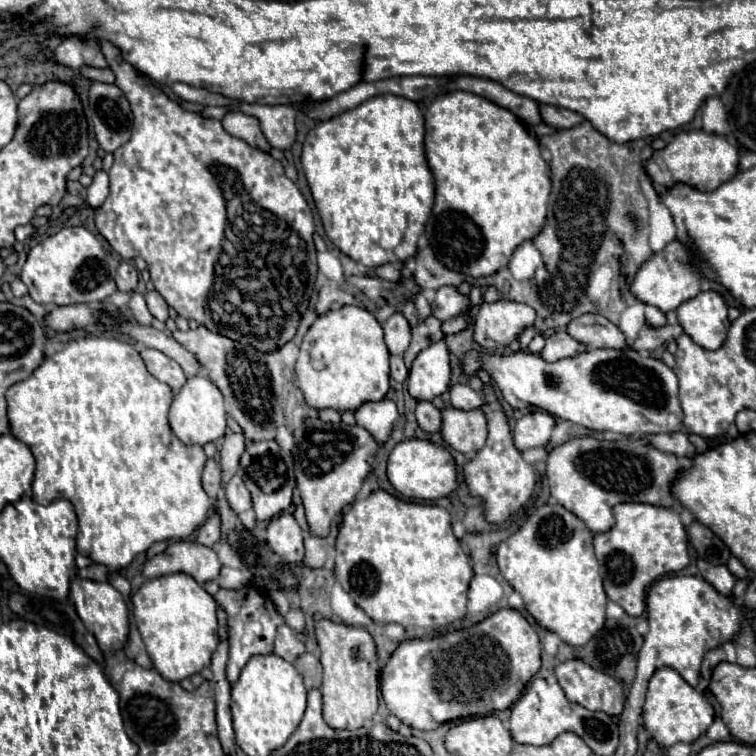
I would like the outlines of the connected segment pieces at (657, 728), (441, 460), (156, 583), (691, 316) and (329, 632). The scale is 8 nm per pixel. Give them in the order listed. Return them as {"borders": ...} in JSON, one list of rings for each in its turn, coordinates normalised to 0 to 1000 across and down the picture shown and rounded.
{"borders":[[[[876,882],[860,898],[849,951],[852,962],[870,980],[870,985],[884,991],[897,980],[918,983],[944,954],[944,938],[937,930],[937,925],[918,909],[913,909],[892,885]]],[[[569,581],[529,583],[513,604],[513,634],[526,652],[542,660],[561,660],[561,663],[590,657],[606,644],[606,623],[601,604],[587,591],[571,586]]],[[[228,758],[196,766],[175,787],[175,800],[183,835],[204,885],[220,901],[241,901],[278,880],[278,869],[288,853],[286,795],[254,763],[246,763],[246,758]]],[[[929,385],[918,396],[902,401],[894,414],[905,440],[910,440],[921,456],[944,464],[958,454],[966,425],[963,406],[952,388]]],[[[418,813],[418,848],[426,858],[426,922],[429,922],[429,954],[442,964],[476,964],[500,938],[500,869],[497,851],[481,829],[463,829],[442,824],[434,816]]]]}

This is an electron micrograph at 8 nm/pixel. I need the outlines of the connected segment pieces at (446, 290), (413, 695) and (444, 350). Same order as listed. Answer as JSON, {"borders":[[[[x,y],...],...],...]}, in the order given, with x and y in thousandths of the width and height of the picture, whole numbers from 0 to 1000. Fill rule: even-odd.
{"borders":[[[[598,377],[582,380],[571,398],[571,417],[582,425],[595,425],[601,419],[608,419],[619,414],[619,409],[622,409],[622,393],[608,388]]],[[[661,806],[646,819],[577,845],[540,845],[526,853],[505,890],[513,938],[537,959],[571,967],[579,959],[672,938],[714,885],[714,848],[683,806]]],[[[589,448],[571,454],[566,462],[556,464],[548,475],[542,499],[540,499],[540,520],[550,530],[571,530],[574,525],[593,517],[595,507],[595,470]]]]}

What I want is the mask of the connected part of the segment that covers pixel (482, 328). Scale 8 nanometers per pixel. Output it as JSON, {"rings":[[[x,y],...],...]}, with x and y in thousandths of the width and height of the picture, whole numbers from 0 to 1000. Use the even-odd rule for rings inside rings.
{"rings":[[[659,396],[653,401],[640,398],[635,403],[635,414],[627,425],[627,451],[640,462],[669,459],[669,456],[675,456],[675,451],[685,448],[685,443],[698,430],[704,430],[706,422],[709,422],[709,411],[696,401],[683,401],[683,398],[672,398],[672,396]]]}

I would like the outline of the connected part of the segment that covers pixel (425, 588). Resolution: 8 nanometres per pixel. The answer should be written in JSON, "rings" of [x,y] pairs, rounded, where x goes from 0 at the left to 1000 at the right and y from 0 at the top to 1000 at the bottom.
{"rings":[[[508,647],[492,649],[484,660],[471,660],[452,679],[444,710],[442,761],[455,782],[497,824],[529,824],[532,829],[587,832],[616,811],[616,782],[624,766],[619,734],[611,729],[595,697],[595,681],[587,671],[542,665],[516,655]]]}

